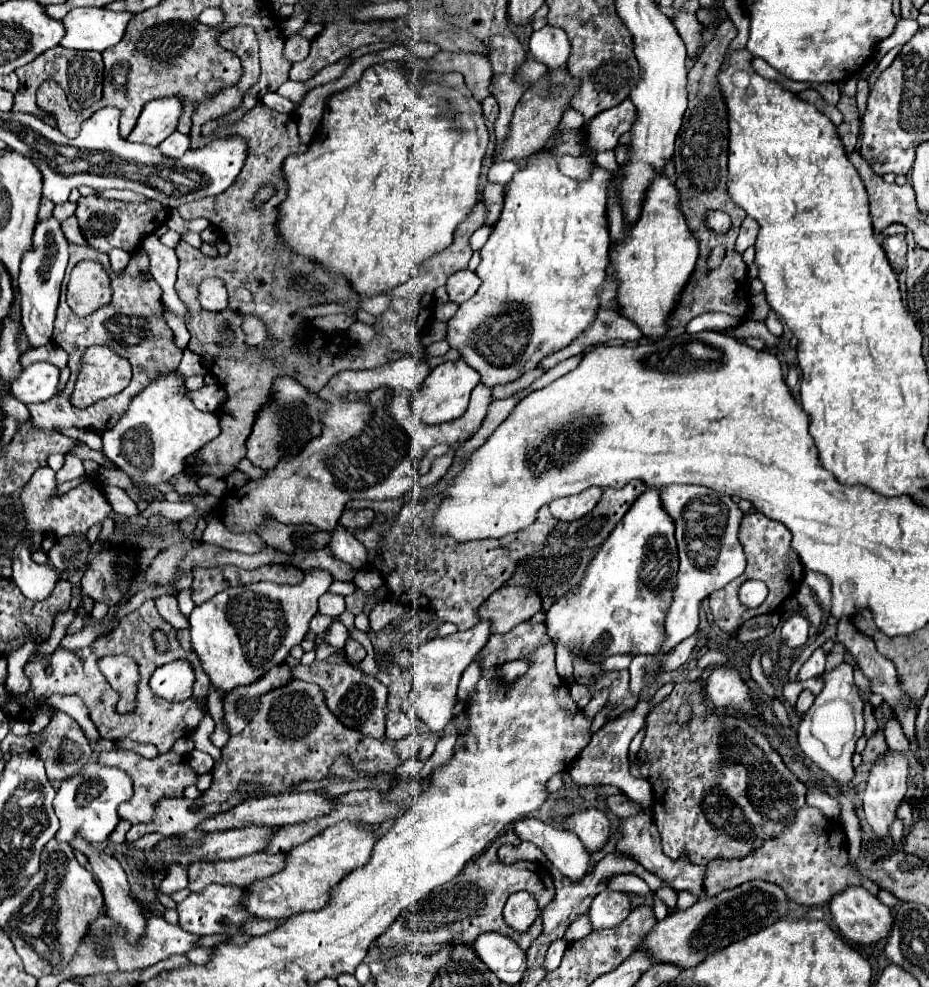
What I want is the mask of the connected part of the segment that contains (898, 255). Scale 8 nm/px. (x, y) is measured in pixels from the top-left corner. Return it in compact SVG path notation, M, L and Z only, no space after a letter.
M894 234L894 236L886 236L884 242L882 242L882 248L886 250L886 256L894 268L896 274L904 272L902 266L898 266L898 260L904 260L906 258L906 236L904 234Z

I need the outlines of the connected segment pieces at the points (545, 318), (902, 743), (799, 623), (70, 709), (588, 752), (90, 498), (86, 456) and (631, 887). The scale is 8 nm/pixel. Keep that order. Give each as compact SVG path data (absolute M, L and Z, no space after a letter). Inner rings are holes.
M540 158L534 162L528 162L528 166L520 172L514 174L514 178L508 182L506 186L506 200L504 200L504 210L500 214L500 220L494 226L494 232L490 236L490 240L484 244L484 248L480 250L482 262L476 268L476 274L482 278L482 286L480 290L466 302L460 304L456 316L448 322L448 344L450 348L458 350L462 360L472 366L480 376L482 376L482 384L486 386L504 386L508 382L518 380L524 372L534 370L540 366L542 358L554 354L556 350L562 350L564 346L568 346L572 340L576 340L582 332L586 332L598 312L600 306L600 286L606 280L606 268L610 264L608 260L608 246L610 246L610 236L608 236L608 228L606 228L606 218L604 218L604 210L606 210L606 186L608 186L608 178L610 174L604 168L594 168L592 178L588 182L580 182L580 180L572 180L564 174L558 172L558 166L554 160L548 158Z
M890 720L884 730L886 730L884 734L886 734L888 748L892 752L908 752L910 750L910 738L902 732L902 726L896 720Z
M804 612L790 614L782 624L782 640L790 648L802 648L808 638L808 618Z
M50 696L48 702L52 702L56 708L60 708L60 710L66 712L68 716L72 716L72 718L80 724L80 728L84 730L86 738L88 738L92 744L98 742L98 740L102 740L100 732L96 730L94 722L92 722L90 716L88 716L88 710L86 710L84 702L82 702L78 696Z
M652 698L640 700L634 708L626 710L624 714L620 714L612 720L608 720L598 732L594 732L590 744L580 752L580 758L576 758L576 762L568 770L572 780L580 786L588 786L588 784L618 786L628 798L632 798L632 800L636 800L648 808L652 804L652 786L648 780L630 776L630 772L628 772L628 744L636 736L636 732L644 726L646 716L650 712L650 706L652 706Z
M42 466L38 468L32 478L28 480L28 484L24 486L22 494L22 508L24 508L24 520L26 520L26 530L28 532L40 532L40 534L54 534L56 540L70 536L70 534L88 534L88 530L98 524L104 522L106 518L112 518L116 522L116 526L124 528L128 526L128 518L118 514L110 502L104 498L104 492L98 484L94 484L92 480L84 480L80 482L76 488L68 490L68 492L58 492L58 482L54 480L54 470L50 466Z
M85 443L78 444L78 446L73 448L70 452L82 461L94 460L94 462L98 462L98 464L104 464L104 458L102 458L96 450L89 448Z
M620 874L616 878L610 880L608 884L610 890L620 890L620 892L628 892L628 894L636 894L636 896L648 896L652 894L646 886L646 882L642 882L636 874Z

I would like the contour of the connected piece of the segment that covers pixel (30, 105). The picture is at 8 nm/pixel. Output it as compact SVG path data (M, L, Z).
M52 48L42 52L36 60L32 60L30 64L22 66L16 70L18 78L20 78L20 90L16 92L16 102L14 102L14 110L22 110L22 112L32 112L38 118L46 118L46 122L50 126L56 124L54 116L40 110L36 104L36 90L38 86L48 80L54 78L56 82L60 82L60 86L64 86L66 94L68 94L68 102L74 110L84 110L88 106L92 106L94 102L100 100L102 96L102 72L104 72L104 62L102 62L102 54L100 52L88 52L88 50L68 50L68 48Z

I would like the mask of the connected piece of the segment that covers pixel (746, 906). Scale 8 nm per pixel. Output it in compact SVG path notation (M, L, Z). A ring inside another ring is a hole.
M764 880L744 882L736 888L722 890L716 896L706 896L686 910L672 912L652 928L640 946L646 948L656 962L672 962L680 968L692 968L700 964L706 954L778 922L788 914L788 906L790 900L780 886Z

